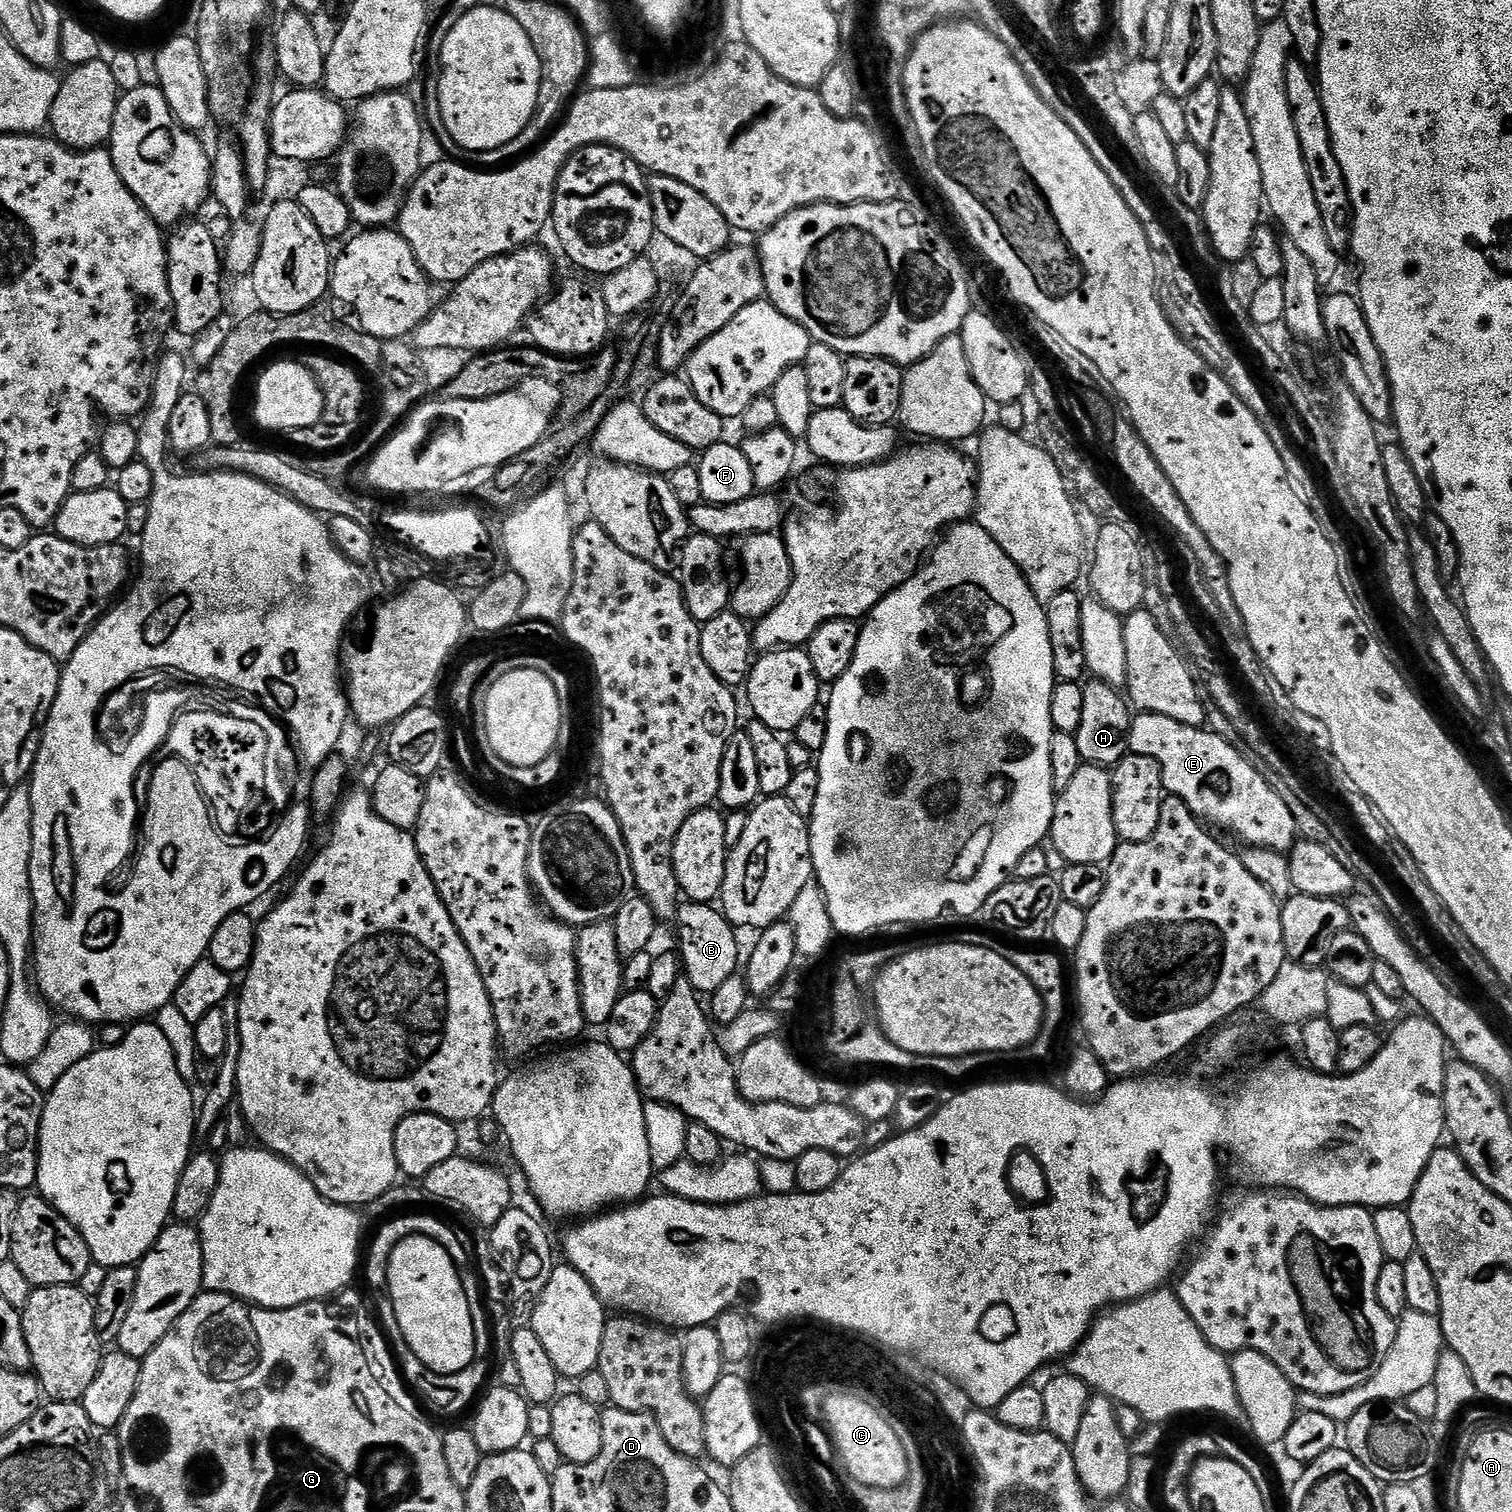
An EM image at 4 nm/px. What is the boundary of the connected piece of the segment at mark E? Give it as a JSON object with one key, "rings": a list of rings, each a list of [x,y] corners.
{"rings":[[[1142,712],[1133,715],[1128,747],[1135,755],[1154,758],[1162,766],[1165,793],[1182,798],[1201,821],[1233,832],[1238,839],[1245,840],[1245,845],[1291,852],[1298,839],[1298,827],[1290,807],[1237,745],[1208,731],[1207,727],[1186,726],[1162,714]]]}

